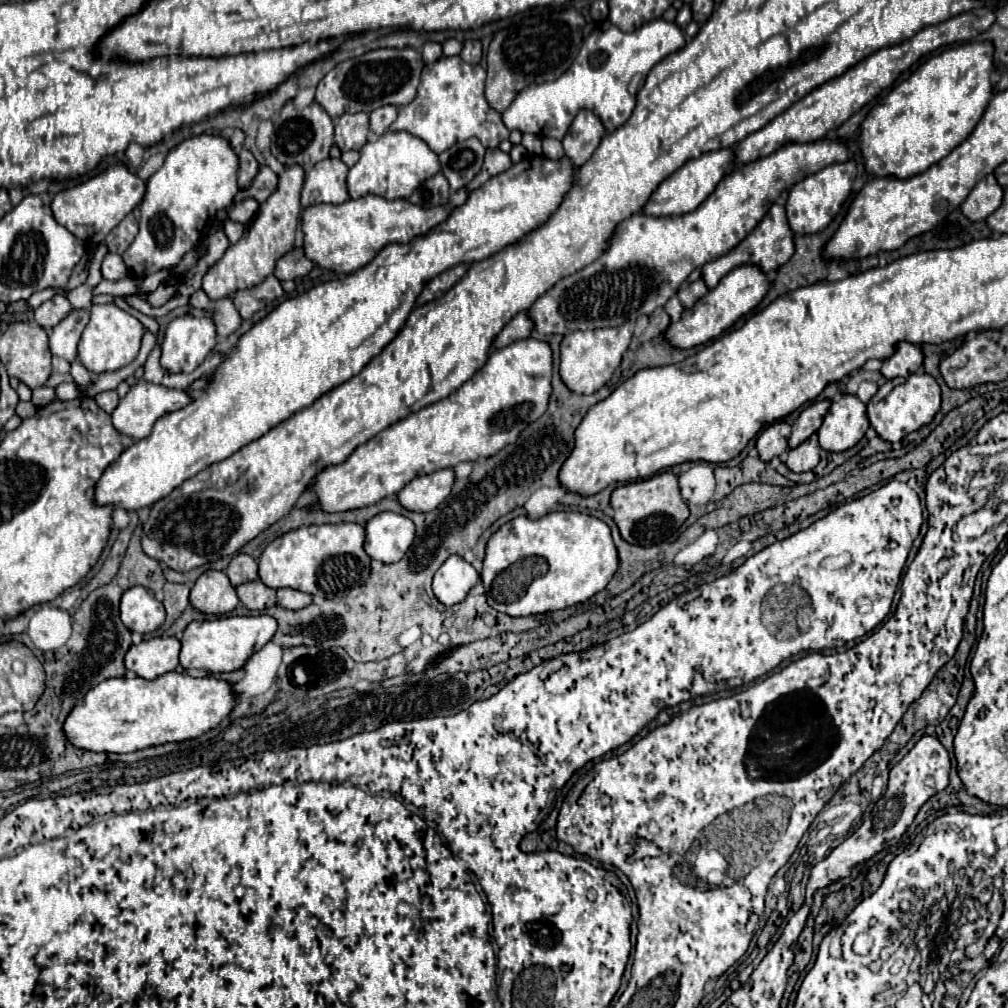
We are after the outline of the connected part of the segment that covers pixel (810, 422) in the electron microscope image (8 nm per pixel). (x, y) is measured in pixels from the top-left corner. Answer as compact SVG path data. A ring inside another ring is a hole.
M817 400L817 402L811 402L799 414L799 418L793 424L793 432L791 432L791 438L789 438L789 448L797 448L801 442L805 442L811 434L815 434L819 430L819 426L823 422L823 416L829 410L829 404L831 404L831 400Z

